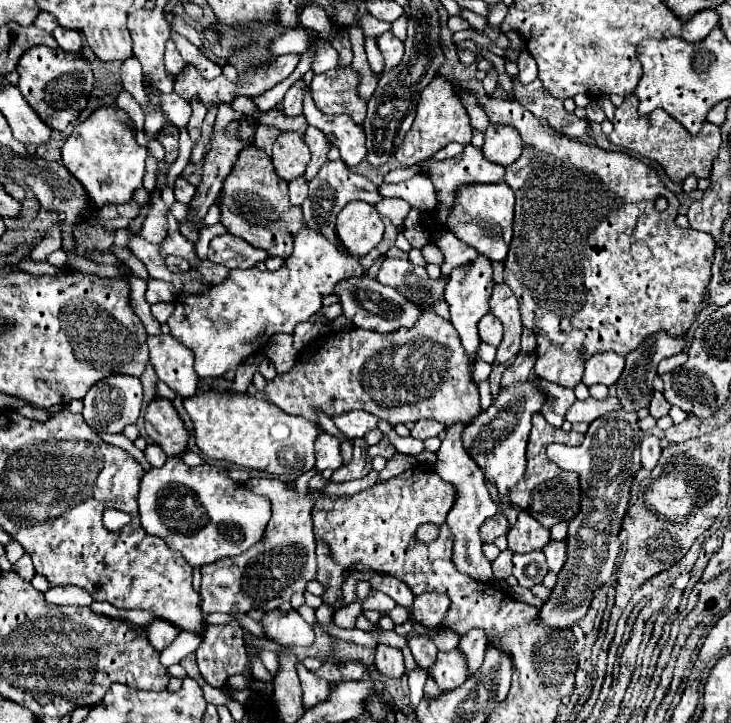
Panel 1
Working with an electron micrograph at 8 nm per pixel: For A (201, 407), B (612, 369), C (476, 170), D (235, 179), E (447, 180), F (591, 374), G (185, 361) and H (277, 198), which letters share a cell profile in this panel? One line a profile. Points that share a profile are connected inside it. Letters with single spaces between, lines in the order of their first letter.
A
B F
C E
D H
G

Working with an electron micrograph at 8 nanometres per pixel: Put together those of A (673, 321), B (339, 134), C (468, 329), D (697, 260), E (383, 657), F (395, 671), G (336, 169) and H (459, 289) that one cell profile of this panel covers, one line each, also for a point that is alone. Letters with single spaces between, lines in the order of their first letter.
A D
B
C H
E F
G

